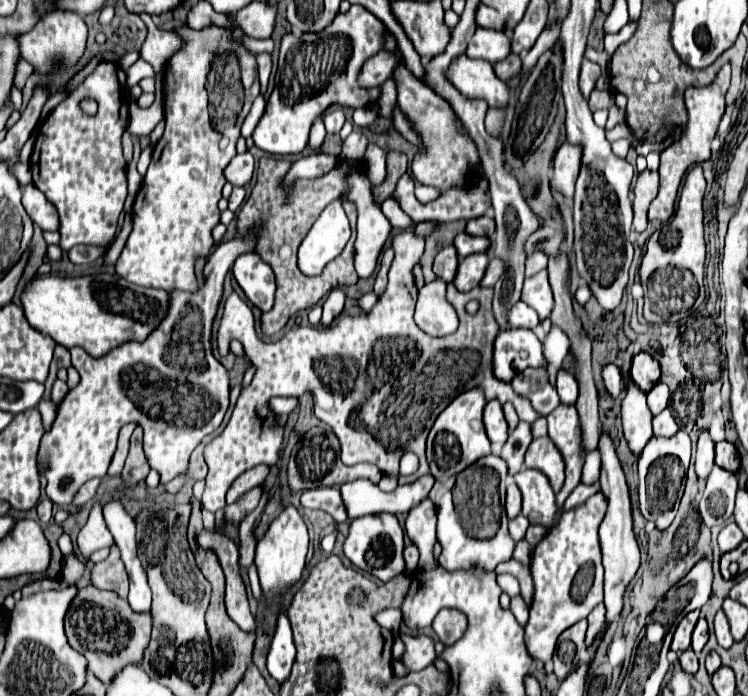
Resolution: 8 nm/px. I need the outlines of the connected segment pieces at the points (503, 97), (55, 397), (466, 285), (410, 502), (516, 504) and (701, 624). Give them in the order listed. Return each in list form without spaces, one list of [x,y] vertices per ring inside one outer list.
[[[461,54],[453,60],[449,70],[445,70],[445,78],[465,98],[485,100],[491,108],[503,108],[511,98],[511,90],[507,88],[507,84],[497,80],[497,76],[493,74],[493,66],[485,60],[471,60]]]
[[[56,379],[52,387],[51,400],[55,404],[58,404],[64,398],[64,396],[68,393],[68,391],[69,391],[69,388],[66,382]]]
[[[477,252],[473,256],[467,256],[459,262],[457,266],[457,274],[455,274],[455,288],[459,288],[459,292],[469,292],[473,288],[479,286],[485,268],[489,264],[489,256],[485,252]]]
[[[421,476],[411,484],[397,486],[393,492],[379,490],[371,480],[353,480],[339,488],[343,506],[349,518],[359,518],[363,514],[379,514],[379,512],[409,512],[417,502],[421,502],[431,486],[433,476]]]
[[[517,484],[507,486],[507,502],[505,502],[505,512],[507,512],[509,520],[513,520],[513,518],[521,512],[521,492],[519,492]]]
[[[699,618],[697,626],[695,626],[695,630],[693,630],[691,648],[693,648],[695,652],[701,652],[703,646],[705,646],[705,642],[707,642],[707,622],[705,622],[705,618]]]

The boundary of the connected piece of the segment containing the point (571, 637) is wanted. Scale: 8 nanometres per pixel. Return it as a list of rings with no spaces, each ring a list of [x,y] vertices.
[[[581,620],[577,622],[573,628],[567,628],[563,634],[561,634],[561,642],[573,642],[575,646],[575,652],[583,650],[583,640],[585,640],[585,630],[587,630],[587,620]]]

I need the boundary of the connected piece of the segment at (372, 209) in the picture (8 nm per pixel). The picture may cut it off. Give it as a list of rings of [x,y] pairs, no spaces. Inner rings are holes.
[[[351,172],[350,185],[348,185],[347,199],[356,203],[357,214],[357,240],[355,240],[355,270],[359,274],[359,278],[367,278],[373,274],[375,266],[377,266],[377,258],[379,252],[391,232],[391,224],[385,220],[383,212],[381,212],[381,204],[375,202],[375,196],[371,192],[371,183],[365,172]]]

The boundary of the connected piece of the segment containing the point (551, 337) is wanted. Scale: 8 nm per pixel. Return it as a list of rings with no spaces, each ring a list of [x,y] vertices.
[[[552,325],[543,342],[543,353],[547,360],[549,381],[555,386],[557,373],[568,354],[570,342],[567,335],[557,326]]]

